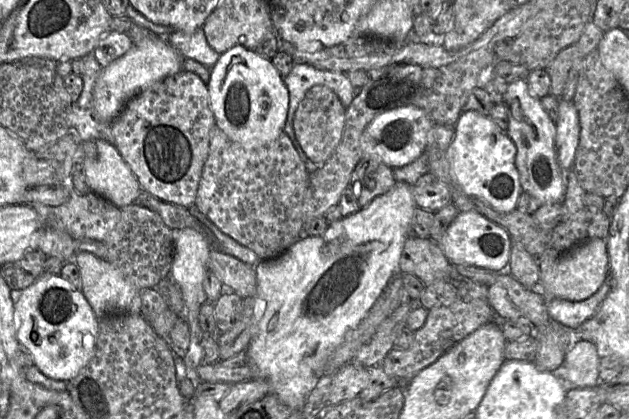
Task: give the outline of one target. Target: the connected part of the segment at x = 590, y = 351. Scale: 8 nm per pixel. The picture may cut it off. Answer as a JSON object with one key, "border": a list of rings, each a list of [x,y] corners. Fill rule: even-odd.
{"border":[[[578,340],[566,353],[562,364],[565,369],[565,391],[596,386],[599,383],[599,361],[596,345],[591,341]]]}

